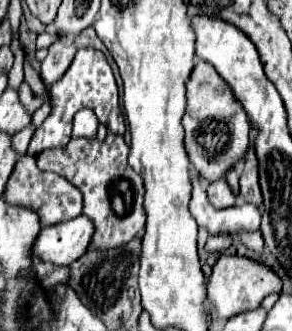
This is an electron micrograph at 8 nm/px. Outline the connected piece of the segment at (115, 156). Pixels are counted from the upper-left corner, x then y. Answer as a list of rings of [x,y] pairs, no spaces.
[[[109,133],[105,141],[87,141],[87,139],[71,139],[65,147],[59,149],[47,149],[37,155],[37,167],[41,171],[53,171],[69,179],[81,193],[83,193],[83,215],[87,215],[93,225],[95,233],[91,237],[91,247],[93,249],[111,249],[111,247],[121,247],[123,243],[129,243],[143,227],[145,227],[145,209],[143,209],[143,179],[139,173],[131,169],[127,163],[127,153],[129,147],[123,141],[121,135]]]

